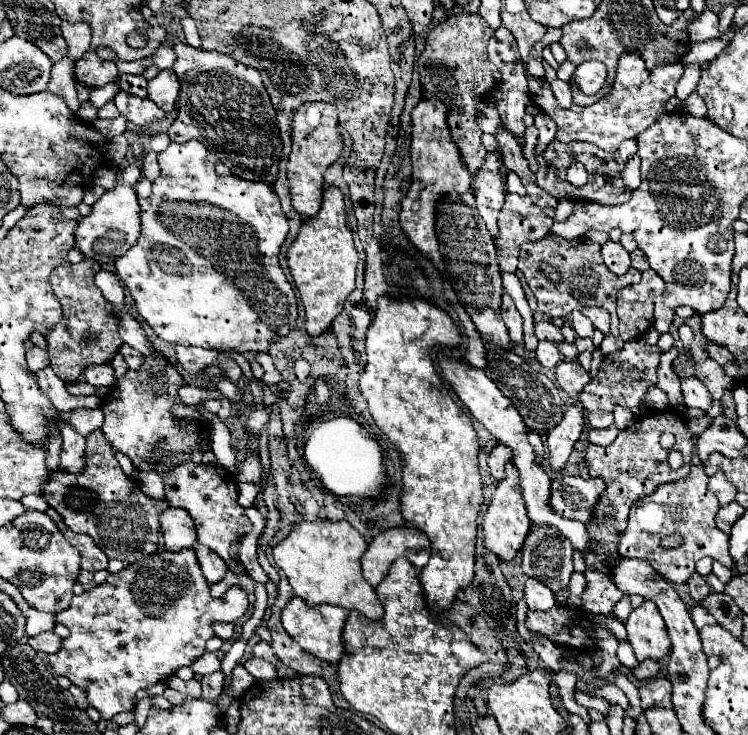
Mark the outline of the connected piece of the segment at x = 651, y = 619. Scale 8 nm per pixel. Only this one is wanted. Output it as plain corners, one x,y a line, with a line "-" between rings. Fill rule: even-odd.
646,600
640,608
632,610
624,622
628,630
628,642
634,648
638,662
656,660
660,662
670,652
670,638
656,604

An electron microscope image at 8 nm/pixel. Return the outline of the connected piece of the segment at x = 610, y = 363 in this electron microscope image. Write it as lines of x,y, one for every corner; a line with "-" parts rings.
644,338
626,342
622,350
606,354
596,378
590,380
588,386
580,392
580,402
588,410
588,426
590,428
608,428
614,420
614,406
624,406
632,410
636,416
644,414
644,394
650,386
656,384
656,370
660,364
660,348
646,344

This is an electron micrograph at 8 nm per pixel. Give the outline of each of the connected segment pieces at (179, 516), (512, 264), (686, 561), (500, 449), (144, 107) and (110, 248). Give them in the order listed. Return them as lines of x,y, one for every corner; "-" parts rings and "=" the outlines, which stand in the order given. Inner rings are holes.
168,506
160,518
160,528
168,550
190,548
196,542
196,530
190,514
186,510
=
508,194
506,206
500,210
500,236
498,236
498,262
502,272
514,272
518,262
520,244
544,238
554,220
530,202
528,196
=
702,464
692,466
686,478
672,484
658,486
650,496
638,500
628,518
628,530
620,536
620,554
624,558
646,560
664,580
672,584
684,584
692,574
700,558
710,556
722,566
732,570
732,556
728,554
728,534
720,532
714,524
714,516
720,508
716,496
706,488
708,474
-
668,534
682,534
684,544
672,550
660,546
660,540
=
498,444
488,456
488,466
496,480
504,478
504,466
508,462
512,462
512,450
508,450
508,446
504,446
504,444
=
118,92
118,96
114,98
114,104
118,108
118,112
132,124
136,126
146,126
150,122
156,122
156,120
162,120
164,118
164,110
160,110
152,100
142,100
142,98
136,98
132,94
126,94
126,92
=
119,183
114,190
104,192
100,200
92,206
92,212
82,218
74,230
74,246
84,252
86,258
92,258
100,264
110,264
114,258
122,256
140,236
140,214
138,198
132,186

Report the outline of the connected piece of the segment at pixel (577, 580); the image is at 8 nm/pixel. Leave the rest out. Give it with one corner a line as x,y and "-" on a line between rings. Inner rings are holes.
574,572
572,578
570,578
570,598
568,598
568,606
582,606
580,594
584,592
584,586
586,586
584,574

